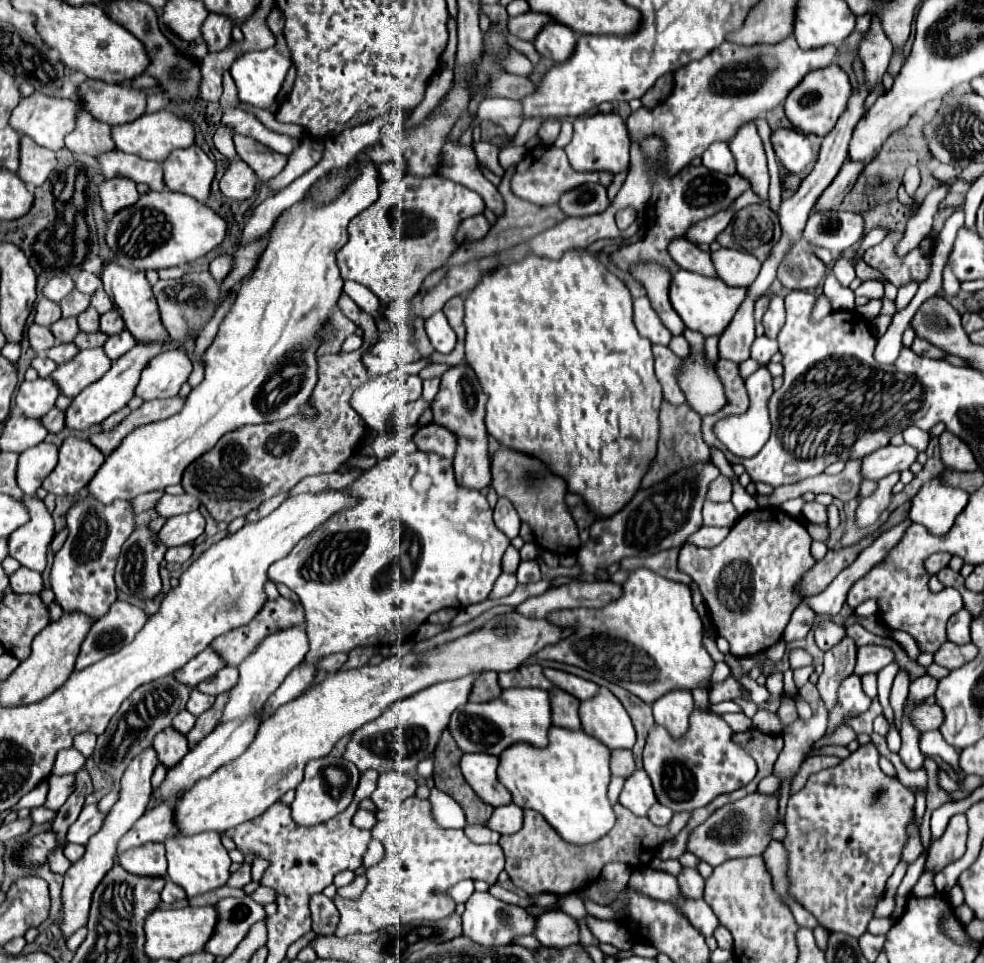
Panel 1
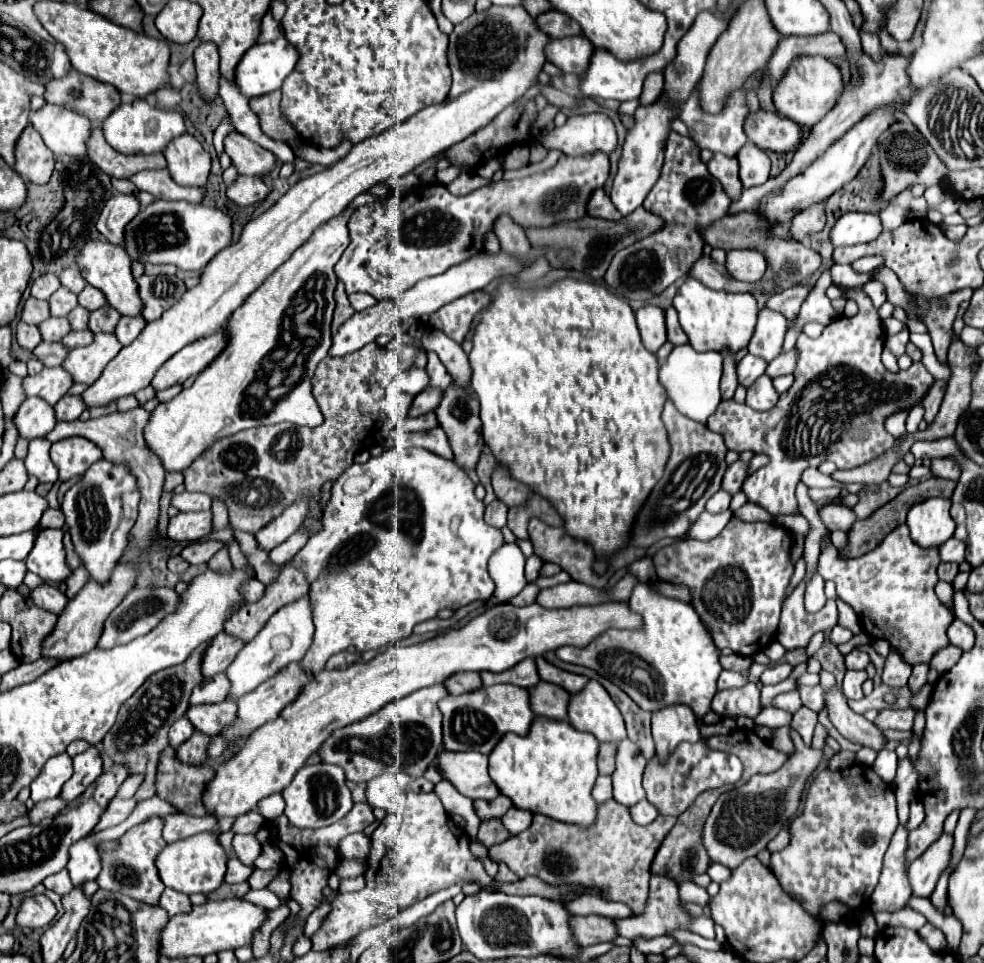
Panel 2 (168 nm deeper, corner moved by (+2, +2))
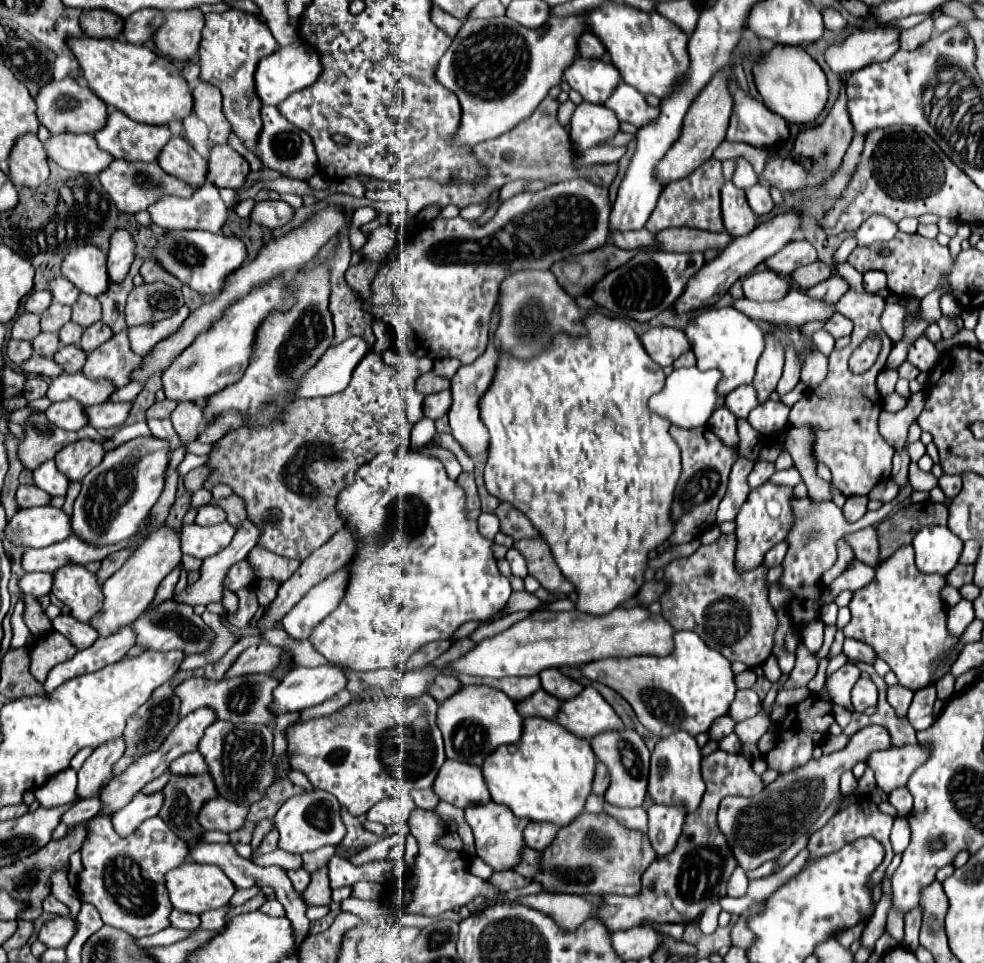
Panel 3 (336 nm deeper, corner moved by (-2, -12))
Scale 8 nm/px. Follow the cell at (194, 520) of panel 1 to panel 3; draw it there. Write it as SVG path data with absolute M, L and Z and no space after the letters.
M226 521L212 527L200 527L196 523L184 525L180 531L182 553L198 557L198 559L206 559L222 551L232 541L234 533L236 533L234 527Z

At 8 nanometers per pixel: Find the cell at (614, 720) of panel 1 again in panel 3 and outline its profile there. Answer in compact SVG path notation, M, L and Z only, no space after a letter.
M586 687L578 697L564 701L556 721L570 733L588 741L606 731L624 731L620 717L594 687Z

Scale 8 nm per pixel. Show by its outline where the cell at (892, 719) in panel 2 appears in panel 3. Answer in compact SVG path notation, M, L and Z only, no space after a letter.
M868 725L852 735L850 743L830 755L820 759L810 759L804 767L798 767L786 775L780 775L774 783L766 785L756 797L726 797L718 809L718 827L728 839L728 847L744 871L760 867L764 861L782 855L796 839L800 839L808 827L818 819L818 815L828 807L830 801L840 793L840 775L852 769L858 761L866 761L872 751L892 747L890 733L886 727Z

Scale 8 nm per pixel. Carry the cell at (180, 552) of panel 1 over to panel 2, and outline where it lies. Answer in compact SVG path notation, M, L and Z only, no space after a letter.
M208 541L202 545L188 545L182 549L182 557L192 563L192 565L202 565L208 563L216 551L220 551L222 547L226 547L226 543L222 541Z

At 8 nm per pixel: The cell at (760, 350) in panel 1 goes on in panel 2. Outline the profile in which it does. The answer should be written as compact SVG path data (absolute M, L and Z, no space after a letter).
M746 353L746 357L736 367L738 383L748 389L760 375L764 375L764 371L766 371L766 361L760 359L760 357L754 357L750 353Z

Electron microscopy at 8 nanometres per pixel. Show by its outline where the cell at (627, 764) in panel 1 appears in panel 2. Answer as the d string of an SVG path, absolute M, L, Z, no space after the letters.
M602 743L600 745L600 751L598 751L598 771L600 771L600 775L612 775L614 755L616 755L616 743Z

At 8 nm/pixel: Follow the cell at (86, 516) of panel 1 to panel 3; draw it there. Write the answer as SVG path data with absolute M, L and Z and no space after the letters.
M136 437L108 451L102 463L82 479L82 491L74 501L72 535L96 547L116 545L136 535L164 489L164 467L168 467L168 441L164 439Z

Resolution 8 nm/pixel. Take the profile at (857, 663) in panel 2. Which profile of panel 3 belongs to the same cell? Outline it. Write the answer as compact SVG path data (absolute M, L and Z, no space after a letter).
M844 665L836 673L826 677L826 687L830 691L832 701L846 707L846 699L850 697L850 691L858 679L860 679L860 669L856 665Z

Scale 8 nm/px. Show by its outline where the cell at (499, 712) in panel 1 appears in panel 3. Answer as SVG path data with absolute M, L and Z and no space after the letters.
M464 687L460 695L440 703L436 723L444 735L446 757L470 765L482 765L500 745L518 743L524 729L524 717L518 713L516 703L492 687Z

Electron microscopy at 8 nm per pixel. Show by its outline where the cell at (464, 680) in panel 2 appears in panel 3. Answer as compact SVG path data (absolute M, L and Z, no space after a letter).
M442 675L440 679L436 679L436 683L432 683L432 691L428 691L438 703L446 701L448 697L452 697L454 693L458 693L462 689L462 683L452 677L452 675Z

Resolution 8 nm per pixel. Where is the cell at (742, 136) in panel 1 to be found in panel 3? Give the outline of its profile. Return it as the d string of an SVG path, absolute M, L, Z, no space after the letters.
M762 183L752 185L746 191L746 199L748 199L748 203L756 215L764 215L764 213L770 213L774 209L774 201L770 197L770 191Z

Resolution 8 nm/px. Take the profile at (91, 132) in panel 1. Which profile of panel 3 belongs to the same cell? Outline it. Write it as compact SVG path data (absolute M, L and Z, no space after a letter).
M114 159L104 171L100 171L98 177L104 189L108 191L108 195L114 199L116 207L124 213L138 213L148 205L152 205L156 199L160 199L160 195L188 197L194 191L194 187L188 187L184 181L162 171L158 163L130 163L124 159Z

